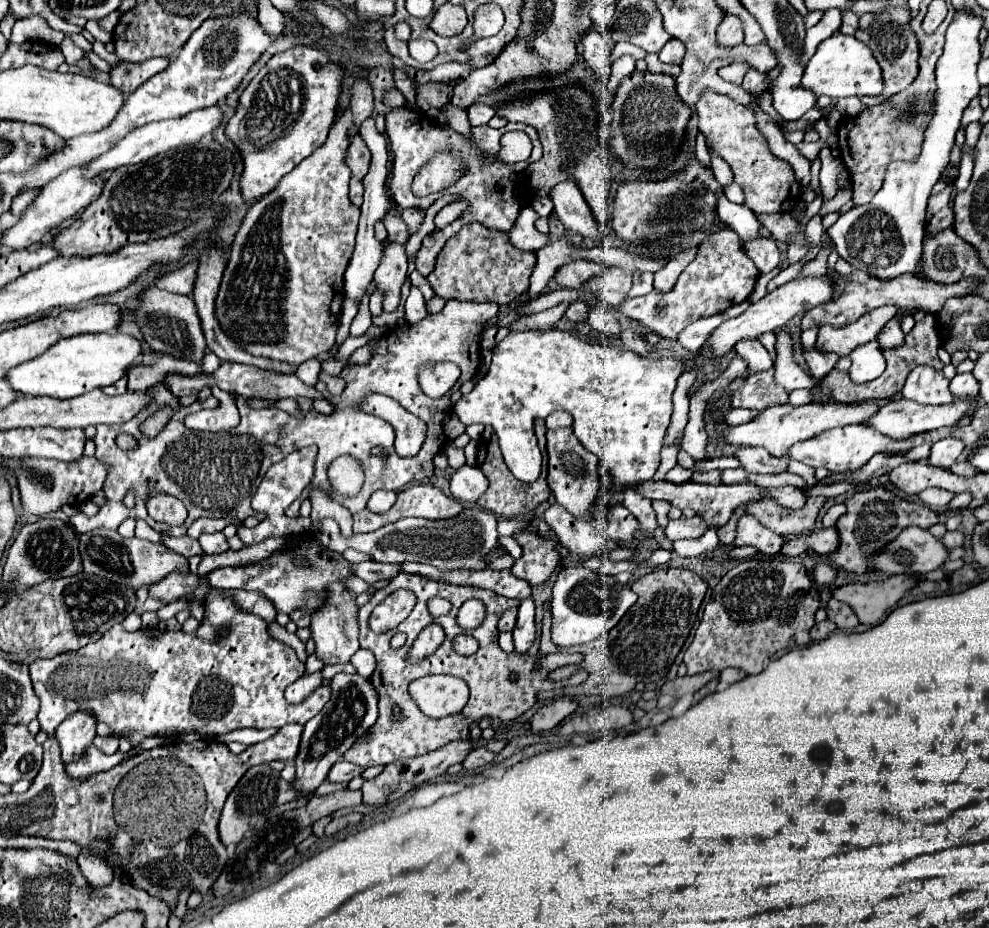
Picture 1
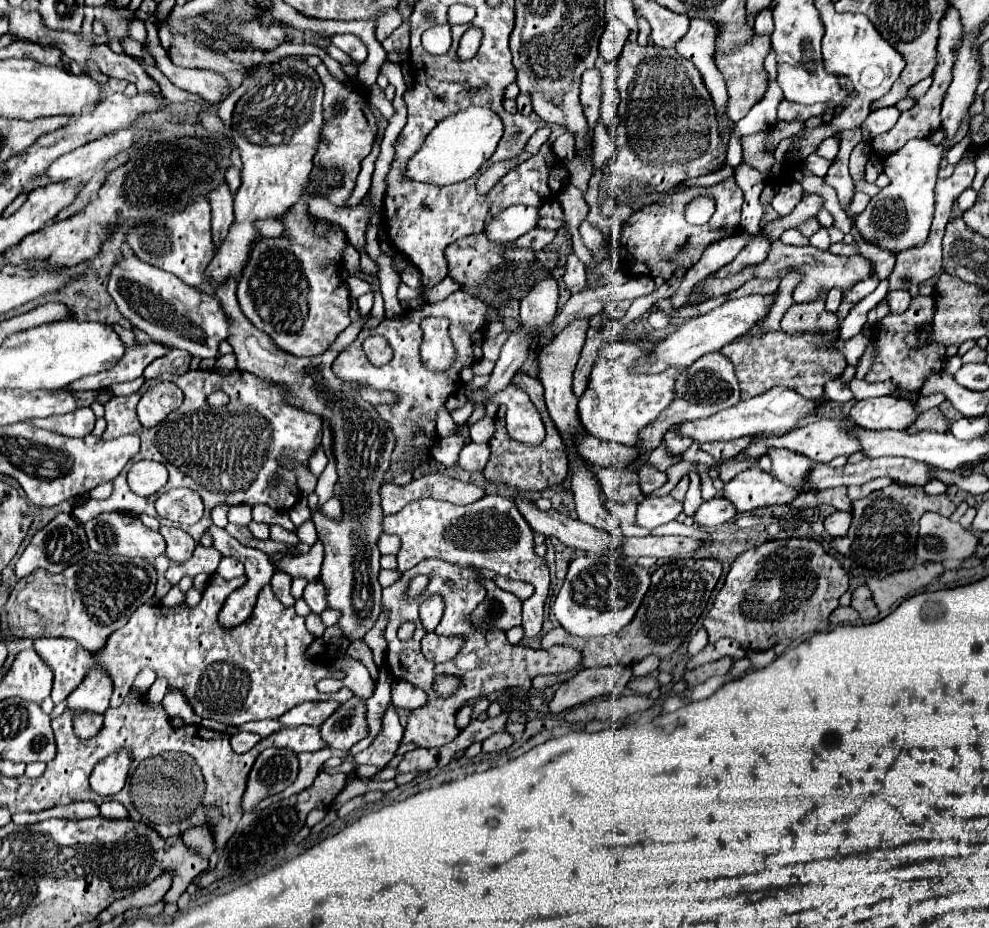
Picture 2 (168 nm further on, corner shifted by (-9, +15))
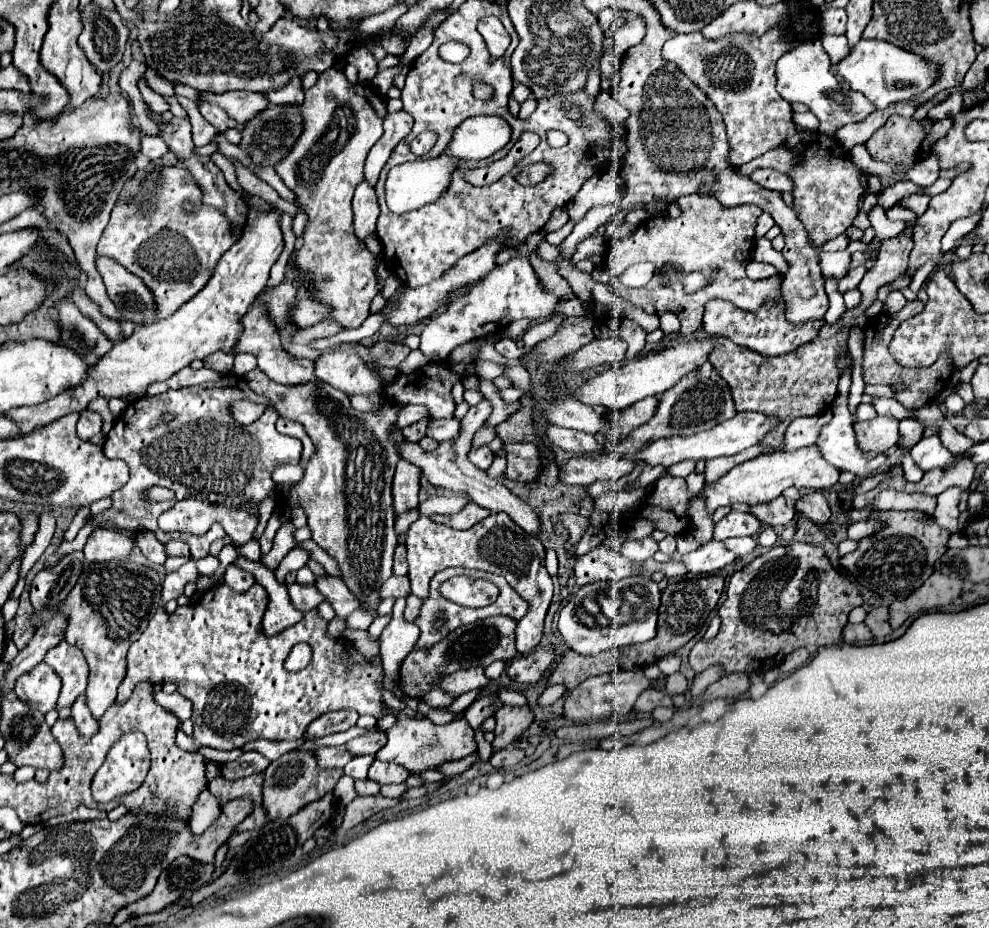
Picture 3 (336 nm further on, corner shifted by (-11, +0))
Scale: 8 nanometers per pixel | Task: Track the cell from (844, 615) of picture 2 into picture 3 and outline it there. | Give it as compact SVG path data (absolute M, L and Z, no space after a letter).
M847 624L843 630L843 640L847 644L867 644L873 640L873 634L865 624Z

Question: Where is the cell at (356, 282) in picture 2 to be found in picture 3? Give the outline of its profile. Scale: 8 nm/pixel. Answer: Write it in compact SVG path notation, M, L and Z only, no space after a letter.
M300 299L290 312L290 320L300 329L322 321L331 312L331 308L311 299Z

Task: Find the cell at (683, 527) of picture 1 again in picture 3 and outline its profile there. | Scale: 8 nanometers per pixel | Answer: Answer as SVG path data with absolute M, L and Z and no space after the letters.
M729 512L723 520L715 524L713 540L727 540L733 536L755 536L761 530L761 522L747 512Z

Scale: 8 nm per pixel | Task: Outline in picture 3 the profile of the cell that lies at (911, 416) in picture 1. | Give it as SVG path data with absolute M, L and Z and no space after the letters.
M877 416L869 422L857 422L855 424L855 440L861 452L869 458L875 458L877 454L883 454L887 448L895 446L897 442L897 430L899 422L895 418Z

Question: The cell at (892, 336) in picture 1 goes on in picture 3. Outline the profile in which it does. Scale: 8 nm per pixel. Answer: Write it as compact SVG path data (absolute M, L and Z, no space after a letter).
M893 290L893 292L889 292L887 294L887 300L885 300L885 308L887 308L887 312L899 312L903 306L907 304L907 300L905 300L905 296L899 292L899 290Z

